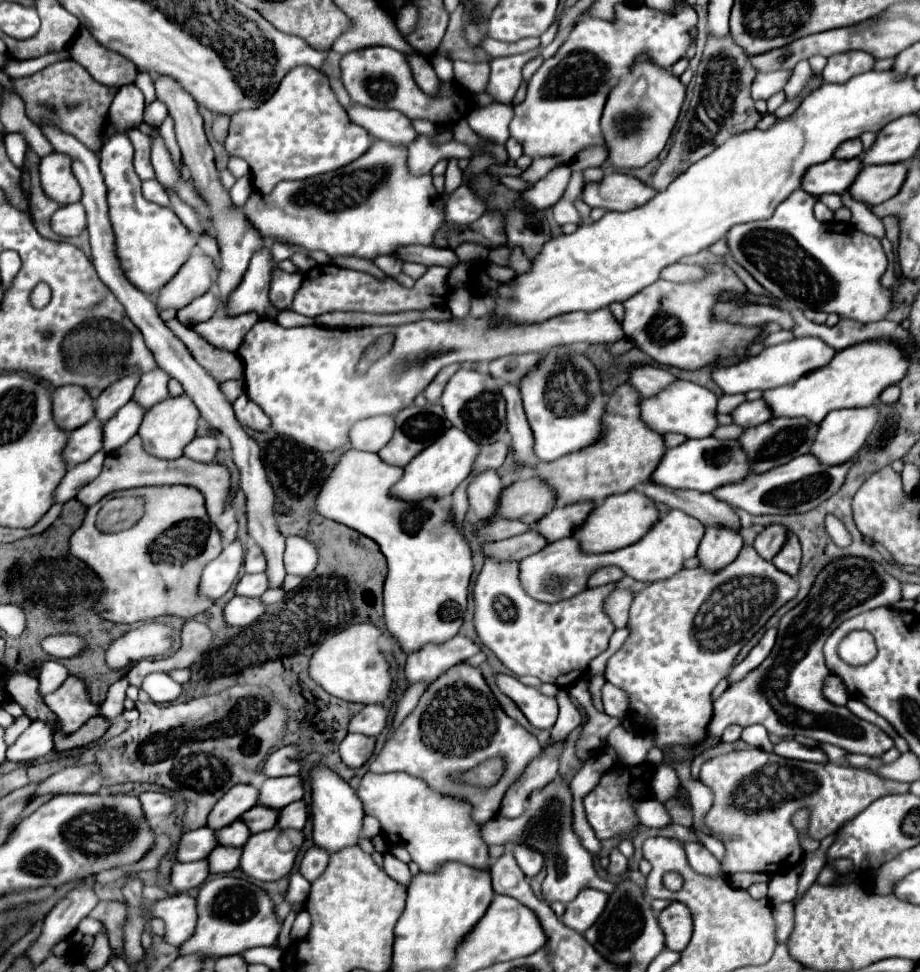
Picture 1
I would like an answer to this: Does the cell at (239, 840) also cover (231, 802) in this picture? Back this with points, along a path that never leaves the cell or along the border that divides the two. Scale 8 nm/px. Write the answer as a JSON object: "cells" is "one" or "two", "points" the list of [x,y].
{"cells":"two","points":[[218,831],[221,828],[226,828],[227,826],[234,824],[235,820],[238,820],[239,818],[243,817]]}

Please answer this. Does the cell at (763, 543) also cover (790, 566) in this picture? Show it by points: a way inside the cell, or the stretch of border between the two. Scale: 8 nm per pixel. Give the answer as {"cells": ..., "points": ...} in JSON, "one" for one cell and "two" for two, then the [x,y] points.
{"cells":"two","points":[[772,561],[775,559],[775,556],[778,555],[778,553],[782,551],[784,547],[786,547],[787,540],[790,539],[790,535],[793,534]]}

